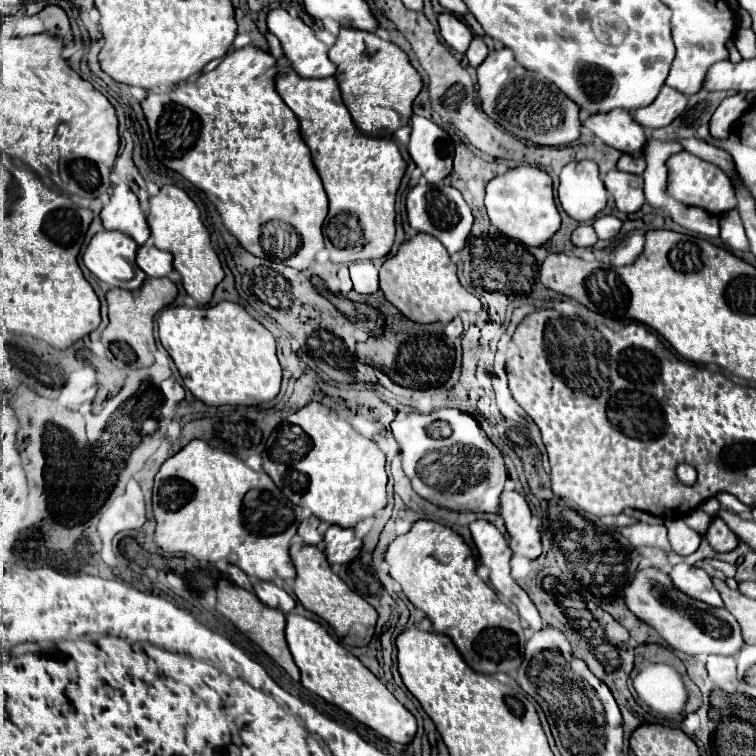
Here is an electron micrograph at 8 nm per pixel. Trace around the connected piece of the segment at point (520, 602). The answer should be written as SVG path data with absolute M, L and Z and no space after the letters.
M475 520L469 524L469 530L473 534L473 542L479 550L479 560L483 566L491 570L491 584L493 588L509 598L513 604L519 606L521 614L529 620L535 620L535 626L541 626L541 616L537 610L533 610L533 604L529 602L527 594L513 582L509 574L509 562L511 562L511 548L505 542L503 534L487 520Z

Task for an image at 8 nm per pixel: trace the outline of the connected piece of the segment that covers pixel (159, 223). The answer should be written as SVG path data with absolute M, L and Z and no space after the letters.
M163 186L157 196L149 200L151 208L147 214L151 236L155 238L155 246L159 250L167 250L173 254L173 266L183 276L183 288L199 306L209 304L217 284L223 280L221 262L211 246L209 230L201 222L201 212L197 204L177 186Z

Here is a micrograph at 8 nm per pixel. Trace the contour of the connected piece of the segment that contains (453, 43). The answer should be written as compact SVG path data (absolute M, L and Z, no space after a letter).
M449 12L439 14L437 22L439 22L439 34L447 42L447 46L451 46L459 54L465 54L465 50L469 48L469 44L473 40L469 26L461 18L455 18Z

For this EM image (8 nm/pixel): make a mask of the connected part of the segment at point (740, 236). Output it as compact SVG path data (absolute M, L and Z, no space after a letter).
M737 210L725 212L719 220L719 226L721 226L719 238L723 240L725 246L729 246L735 252L749 250L747 236L745 236L745 230L743 230L743 222L741 222L741 216L739 216Z

